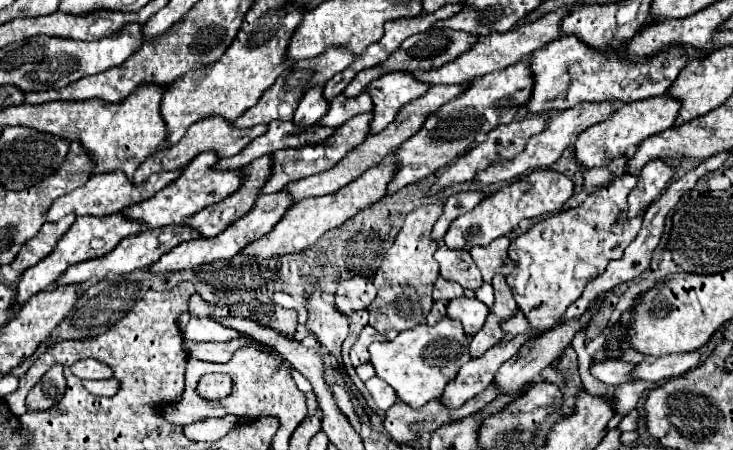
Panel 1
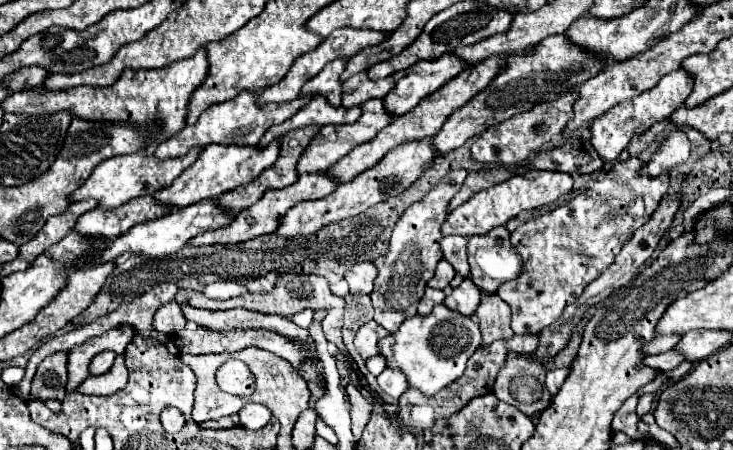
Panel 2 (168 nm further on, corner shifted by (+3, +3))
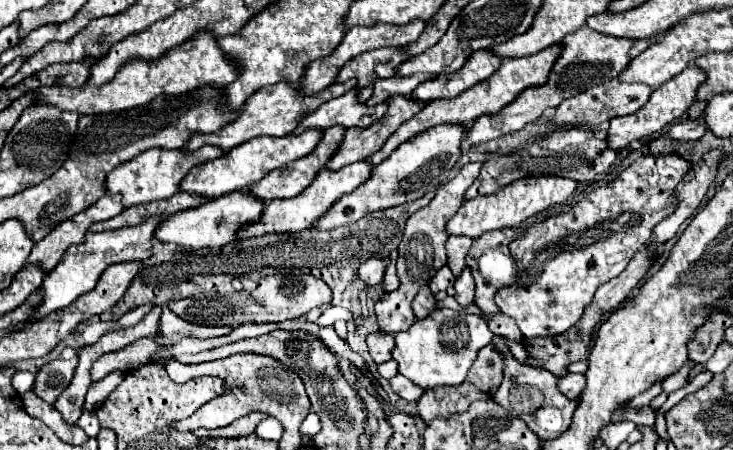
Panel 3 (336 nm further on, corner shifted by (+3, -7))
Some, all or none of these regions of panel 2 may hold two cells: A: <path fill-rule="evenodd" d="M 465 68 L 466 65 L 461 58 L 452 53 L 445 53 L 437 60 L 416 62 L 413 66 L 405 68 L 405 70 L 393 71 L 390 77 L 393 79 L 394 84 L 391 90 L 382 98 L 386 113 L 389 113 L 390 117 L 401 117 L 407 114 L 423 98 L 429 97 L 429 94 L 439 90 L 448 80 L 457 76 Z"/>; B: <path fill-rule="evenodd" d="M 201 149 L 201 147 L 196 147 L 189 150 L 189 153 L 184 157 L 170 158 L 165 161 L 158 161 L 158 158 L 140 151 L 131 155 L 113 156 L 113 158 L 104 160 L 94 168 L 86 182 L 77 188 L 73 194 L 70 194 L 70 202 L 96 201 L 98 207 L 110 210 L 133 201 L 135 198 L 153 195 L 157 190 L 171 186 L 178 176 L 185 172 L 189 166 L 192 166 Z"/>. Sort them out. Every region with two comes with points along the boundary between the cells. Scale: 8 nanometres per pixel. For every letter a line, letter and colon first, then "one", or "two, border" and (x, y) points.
A: one
B: one

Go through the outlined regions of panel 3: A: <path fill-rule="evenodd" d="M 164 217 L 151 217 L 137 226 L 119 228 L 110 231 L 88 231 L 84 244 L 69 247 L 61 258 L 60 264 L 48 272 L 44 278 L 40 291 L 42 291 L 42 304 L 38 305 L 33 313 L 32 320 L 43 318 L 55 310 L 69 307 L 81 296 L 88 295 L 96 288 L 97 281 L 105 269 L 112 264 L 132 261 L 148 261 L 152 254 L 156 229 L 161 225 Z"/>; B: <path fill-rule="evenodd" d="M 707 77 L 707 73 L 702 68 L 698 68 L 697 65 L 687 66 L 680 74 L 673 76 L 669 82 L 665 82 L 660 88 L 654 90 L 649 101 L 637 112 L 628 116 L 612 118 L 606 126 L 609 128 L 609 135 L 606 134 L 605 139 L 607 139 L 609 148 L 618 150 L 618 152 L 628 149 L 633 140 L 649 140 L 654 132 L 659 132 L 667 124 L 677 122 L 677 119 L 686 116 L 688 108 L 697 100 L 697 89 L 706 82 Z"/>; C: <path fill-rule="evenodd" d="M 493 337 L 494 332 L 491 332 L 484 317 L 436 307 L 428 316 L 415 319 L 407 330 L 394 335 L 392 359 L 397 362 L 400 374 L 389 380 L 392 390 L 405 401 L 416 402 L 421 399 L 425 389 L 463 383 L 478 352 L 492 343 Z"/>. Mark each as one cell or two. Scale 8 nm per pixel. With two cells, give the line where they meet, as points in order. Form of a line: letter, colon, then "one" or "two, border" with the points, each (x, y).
A: one
B: one
C: two, border (400, 372), (412, 381), (424, 389)

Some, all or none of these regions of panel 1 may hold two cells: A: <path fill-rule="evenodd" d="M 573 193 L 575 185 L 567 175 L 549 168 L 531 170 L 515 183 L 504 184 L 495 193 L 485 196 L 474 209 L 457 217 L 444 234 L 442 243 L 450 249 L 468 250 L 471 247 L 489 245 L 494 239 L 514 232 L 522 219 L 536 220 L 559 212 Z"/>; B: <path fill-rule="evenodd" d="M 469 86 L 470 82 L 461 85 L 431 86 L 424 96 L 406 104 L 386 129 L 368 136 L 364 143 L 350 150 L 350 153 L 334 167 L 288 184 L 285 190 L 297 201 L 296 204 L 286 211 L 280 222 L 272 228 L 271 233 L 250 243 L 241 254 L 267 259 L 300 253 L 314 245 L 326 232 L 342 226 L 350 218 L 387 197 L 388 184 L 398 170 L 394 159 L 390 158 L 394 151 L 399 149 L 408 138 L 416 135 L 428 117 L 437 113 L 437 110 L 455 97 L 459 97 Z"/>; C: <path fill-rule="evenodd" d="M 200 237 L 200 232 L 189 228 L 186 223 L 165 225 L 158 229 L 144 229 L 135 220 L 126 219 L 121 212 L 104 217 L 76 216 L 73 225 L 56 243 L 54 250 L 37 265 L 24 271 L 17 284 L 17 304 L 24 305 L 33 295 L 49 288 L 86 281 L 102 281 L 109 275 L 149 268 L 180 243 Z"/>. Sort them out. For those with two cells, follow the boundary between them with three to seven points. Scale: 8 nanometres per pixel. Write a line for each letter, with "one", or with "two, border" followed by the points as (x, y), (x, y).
A: one
B: two, border (390, 158), (370, 166), (355, 179), (334, 192), (320, 196), (309, 196), (297, 202)
C: two, border (144, 229), (133, 235), (126, 236), (106, 254), (71, 265), (51, 287)

